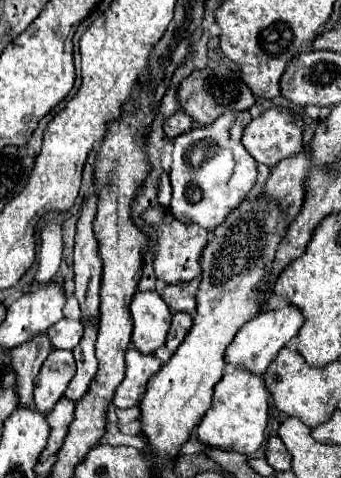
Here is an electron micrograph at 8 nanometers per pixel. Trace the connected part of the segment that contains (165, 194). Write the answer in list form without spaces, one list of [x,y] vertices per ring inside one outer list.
[[[167,174],[161,176],[161,190],[159,190],[157,200],[159,200],[159,204],[165,206],[165,208],[171,204],[171,184],[169,184],[169,176],[167,176]]]

